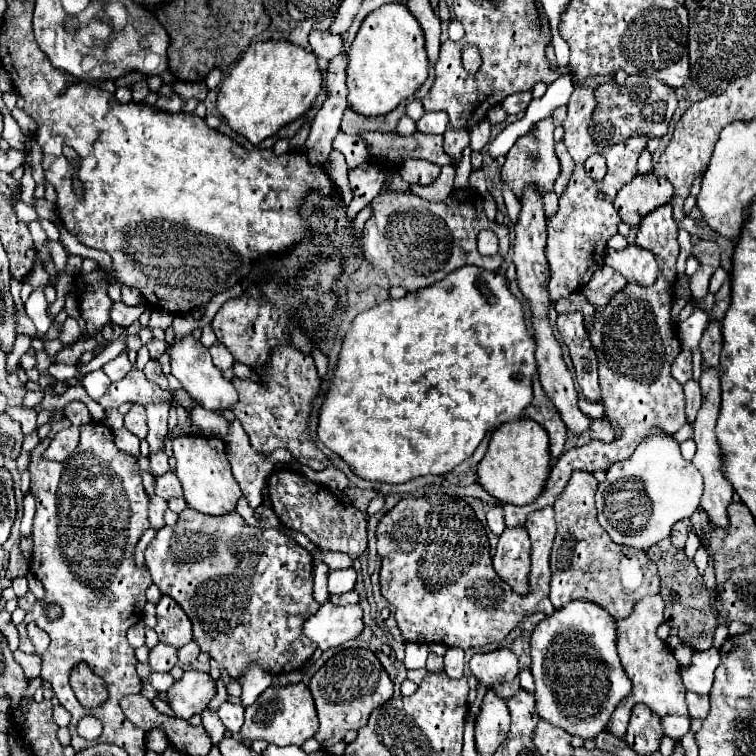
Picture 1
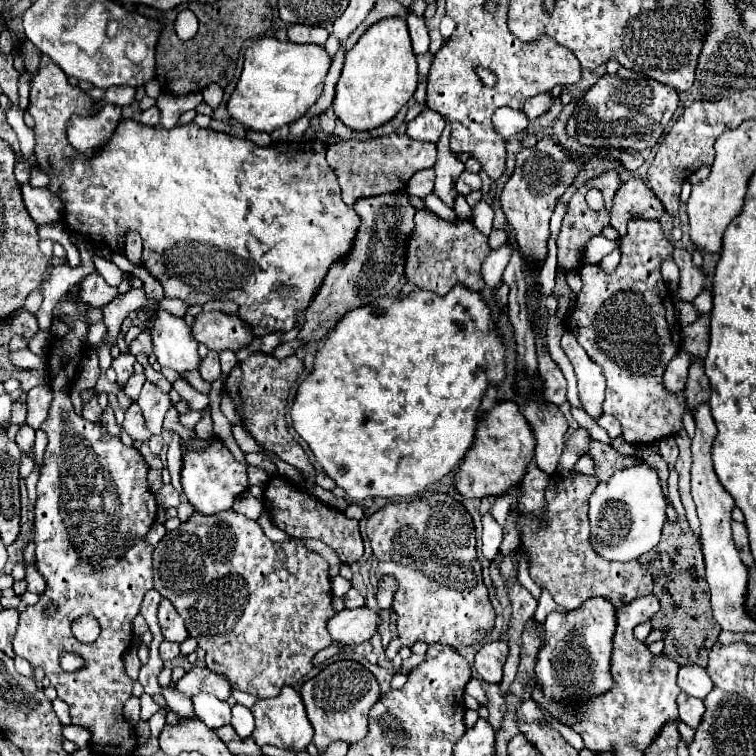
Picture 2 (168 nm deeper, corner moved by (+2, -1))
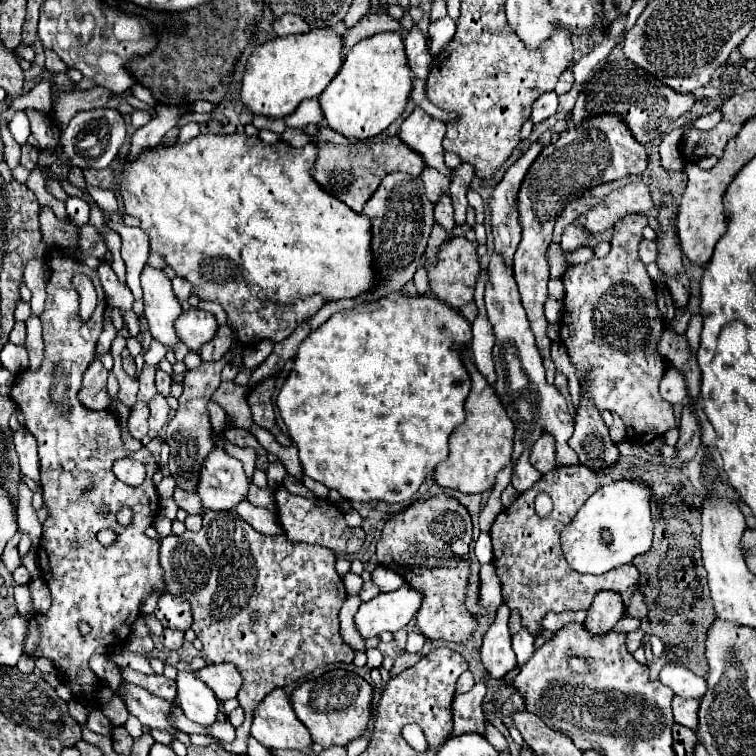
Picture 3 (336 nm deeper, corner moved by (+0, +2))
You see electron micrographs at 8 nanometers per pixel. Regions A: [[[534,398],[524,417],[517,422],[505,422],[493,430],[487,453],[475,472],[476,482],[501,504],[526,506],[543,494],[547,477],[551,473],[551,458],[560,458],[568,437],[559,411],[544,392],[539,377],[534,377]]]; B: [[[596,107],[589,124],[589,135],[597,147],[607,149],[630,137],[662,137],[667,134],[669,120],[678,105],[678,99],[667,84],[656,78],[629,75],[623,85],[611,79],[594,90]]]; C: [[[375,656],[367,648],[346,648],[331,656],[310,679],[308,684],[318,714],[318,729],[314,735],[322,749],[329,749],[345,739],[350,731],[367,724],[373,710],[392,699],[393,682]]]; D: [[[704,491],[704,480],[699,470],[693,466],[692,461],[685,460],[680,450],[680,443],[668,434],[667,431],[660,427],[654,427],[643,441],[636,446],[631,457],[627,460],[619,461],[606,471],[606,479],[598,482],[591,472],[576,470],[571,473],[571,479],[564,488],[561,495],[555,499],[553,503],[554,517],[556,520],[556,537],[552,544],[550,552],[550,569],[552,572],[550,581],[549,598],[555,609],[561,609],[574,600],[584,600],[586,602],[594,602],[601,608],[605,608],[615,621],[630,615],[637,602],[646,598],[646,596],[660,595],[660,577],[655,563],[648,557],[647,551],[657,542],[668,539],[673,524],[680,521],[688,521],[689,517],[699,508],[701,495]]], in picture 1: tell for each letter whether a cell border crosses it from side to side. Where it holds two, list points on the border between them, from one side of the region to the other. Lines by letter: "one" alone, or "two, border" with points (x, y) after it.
A: two, border (524, 417), (533, 419), (546, 431), (551, 457)
B: one
C: one
D: two, border (600, 482), (594, 493), (598, 524), (613, 541), (646, 551)

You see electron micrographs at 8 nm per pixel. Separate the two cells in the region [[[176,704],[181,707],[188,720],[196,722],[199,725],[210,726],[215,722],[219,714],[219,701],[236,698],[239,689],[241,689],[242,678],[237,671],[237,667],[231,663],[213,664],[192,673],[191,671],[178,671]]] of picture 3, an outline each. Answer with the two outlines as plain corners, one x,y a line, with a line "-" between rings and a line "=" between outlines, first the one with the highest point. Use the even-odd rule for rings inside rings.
208,663
204,668
197,670
194,676
207,684
217,699
222,702
236,698
242,685
241,675
239,675
237,667
231,663
=
178,671
176,704
188,720
210,726
219,714
219,701
213,690
191,671

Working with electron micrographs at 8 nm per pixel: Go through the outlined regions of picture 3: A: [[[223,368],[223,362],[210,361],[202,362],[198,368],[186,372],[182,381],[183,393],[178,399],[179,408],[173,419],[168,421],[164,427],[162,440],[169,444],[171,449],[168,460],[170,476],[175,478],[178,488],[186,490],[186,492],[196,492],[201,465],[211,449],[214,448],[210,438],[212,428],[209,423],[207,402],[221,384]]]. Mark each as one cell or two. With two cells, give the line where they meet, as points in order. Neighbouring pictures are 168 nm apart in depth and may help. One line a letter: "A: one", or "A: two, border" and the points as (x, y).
A: one

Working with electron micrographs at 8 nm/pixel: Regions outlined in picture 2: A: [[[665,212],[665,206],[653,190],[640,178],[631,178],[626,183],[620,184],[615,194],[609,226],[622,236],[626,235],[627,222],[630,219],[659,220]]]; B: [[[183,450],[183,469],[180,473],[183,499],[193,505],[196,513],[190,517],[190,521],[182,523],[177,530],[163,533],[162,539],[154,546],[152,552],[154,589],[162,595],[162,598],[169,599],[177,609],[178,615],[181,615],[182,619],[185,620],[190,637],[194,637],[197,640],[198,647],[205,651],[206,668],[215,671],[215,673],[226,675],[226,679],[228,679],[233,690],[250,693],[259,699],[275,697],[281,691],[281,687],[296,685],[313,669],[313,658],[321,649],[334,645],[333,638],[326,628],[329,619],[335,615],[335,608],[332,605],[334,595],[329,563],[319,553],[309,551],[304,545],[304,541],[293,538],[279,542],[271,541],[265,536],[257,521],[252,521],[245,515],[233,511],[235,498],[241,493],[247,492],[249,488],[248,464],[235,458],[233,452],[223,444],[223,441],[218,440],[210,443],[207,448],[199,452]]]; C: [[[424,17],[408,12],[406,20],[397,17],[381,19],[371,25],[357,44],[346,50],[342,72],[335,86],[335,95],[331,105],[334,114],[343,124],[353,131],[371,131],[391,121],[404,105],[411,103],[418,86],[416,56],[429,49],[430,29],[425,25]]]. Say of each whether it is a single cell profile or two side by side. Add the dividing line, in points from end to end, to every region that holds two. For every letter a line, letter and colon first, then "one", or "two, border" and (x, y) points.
A: one
B: two, border (232, 508), (212, 514), (196, 512)
C: two, border (406, 20), (405, 25), (408, 31), (411, 50), (416, 55)

